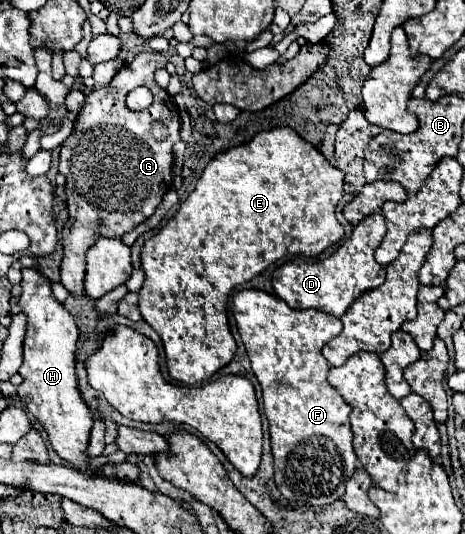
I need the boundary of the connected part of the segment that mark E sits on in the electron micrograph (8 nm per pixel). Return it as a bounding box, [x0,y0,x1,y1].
[140,127,344,385]

